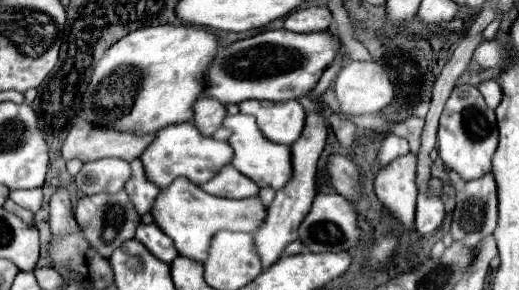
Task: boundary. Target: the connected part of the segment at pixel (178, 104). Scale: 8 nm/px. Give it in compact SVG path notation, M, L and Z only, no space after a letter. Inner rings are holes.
M145 26L137 28L131 34L117 40L99 60L93 70L91 82L87 92L83 94L83 116L87 122L99 128L117 130L117 132L131 132L137 136L153 134L163 126L173 126L191 120L193 112L191 106L199 98L205 86L205 66L209 64L207 58L217 54L217 38L193 26Z

